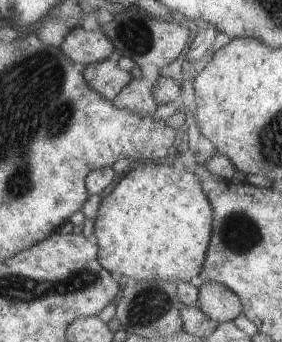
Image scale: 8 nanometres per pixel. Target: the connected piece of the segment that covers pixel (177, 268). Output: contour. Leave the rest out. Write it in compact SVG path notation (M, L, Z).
M135 164L127 174L119 180L116 186L99 203L99 208L95 213L93 236L97 245L97 260L106 271L114 274L125 283L140 280L167 281L176 284L178 282L187 283L193 276L198 276L206 255L208 240L211 234L212 208L205 193L201 190L201 174L187 170L187 164Z

